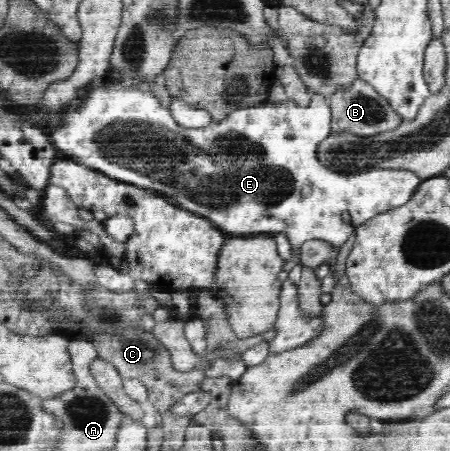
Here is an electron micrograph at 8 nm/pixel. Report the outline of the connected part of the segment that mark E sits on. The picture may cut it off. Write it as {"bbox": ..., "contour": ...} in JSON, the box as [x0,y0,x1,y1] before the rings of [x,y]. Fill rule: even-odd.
{"bbox":[49,83,423,252],"contour":[[[106,83],[106,85],[102,85],[102,87],[92,89],[92,91],[88,93],[88,99],[86,99],[78,109],[74,109],[74,111],[70,109],[70,111],[66,113],[64,125],[62,125],[60,129],[56,128],[56,131],[49,130],[49,137],[60,155],[68,155],[69,159],[74,159],[75,162],[85,165],[91,170],[102,172],[115,180],[138,185],[138,187],[141,188],[154,189],[158,195],[166,195],[166,199],[168,199],[172,205],[182,205],[186,210],[209,218],[222,233],[233,233],[238,237],[254,235],[254,233],[270,233],[272,235],[275,235],[277,232],[284,233],[290,242],[292,252],[294,252],[295,250],[301,250],[302,245],[305,245],[306,241],[310,239],[328,241],[330,245],[341,248],[342,245],[348,241],[348,237],[354,233],[355,228],[362,225],[365,221],[368,221],[371,217],[404,205],[423,182],[423,179],[418,177],[417,173],[406,169],[374,168],[355,174],[339,174],[330,171],[330,169],[322,165],[322,162],[318,160],[317,153],[318,145],[331,134],[332,121],[333,118],[328,99],[324,96],[318,97],[318,95],[316,95],[314,101],[312,101],[308,107],[299,107],[292,101],[284,98],[282,103],[265,102],[261,105],[236,109],[234,113],[230,113],[226,119],[222,119],[222,121],[218,123],[214,123],[213,121],[210,125],[192,127],[192,129],[190,129],[189,127],[178,125],[173,115],[170,115],[168,109],[164,109],[164,107],[160,105],[160,101],[156,99],[150,91],[124,89],[124,87],[120,87],[120,85]],[[342,213],[348,213],[348,215],[350,215],[350,222],[344,222]]]}

